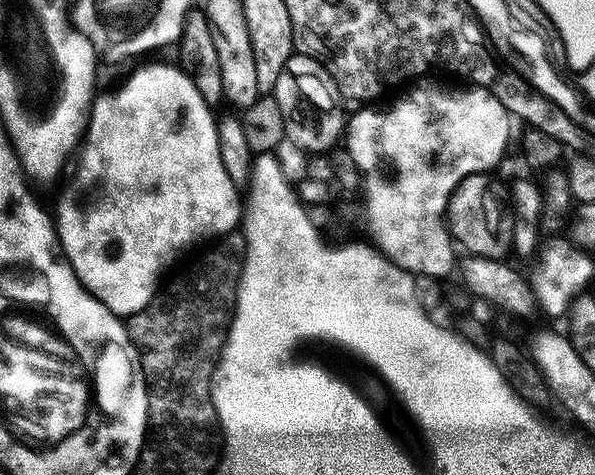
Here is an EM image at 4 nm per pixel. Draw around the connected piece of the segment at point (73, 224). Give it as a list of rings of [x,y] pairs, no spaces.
[[[141,65],[118,89],[113,89],[102,97],[101,94],[94,96],[87,112],[87,124],[83,129],[85,142],[80,142],[75,153],[77,166],[73,169],[73,178],[70,179],[69,185],[58,191],[57,206],[51,209],[61,251],[80,279],[81,285],[95,299],[99,299],[99,303],[106,305],[112,313],[122,319],[128,319],[132,313],[147,308],[158,292],[157,280],[160,279],[161,272],[184,249],[191,248],[196,241],[201,241],[204,237],[220,238],[226,233],[232,233],[243,221],[242,194],[235,187],[235,183],[231,183],[231,175],[227,175],[226,169],[223,168],[223,159],[219,159],[218,118],[213,117],[214,110],[205,102],[203,95],[199,95],[195,83],[185,74],[184,69],[173,65]]]

